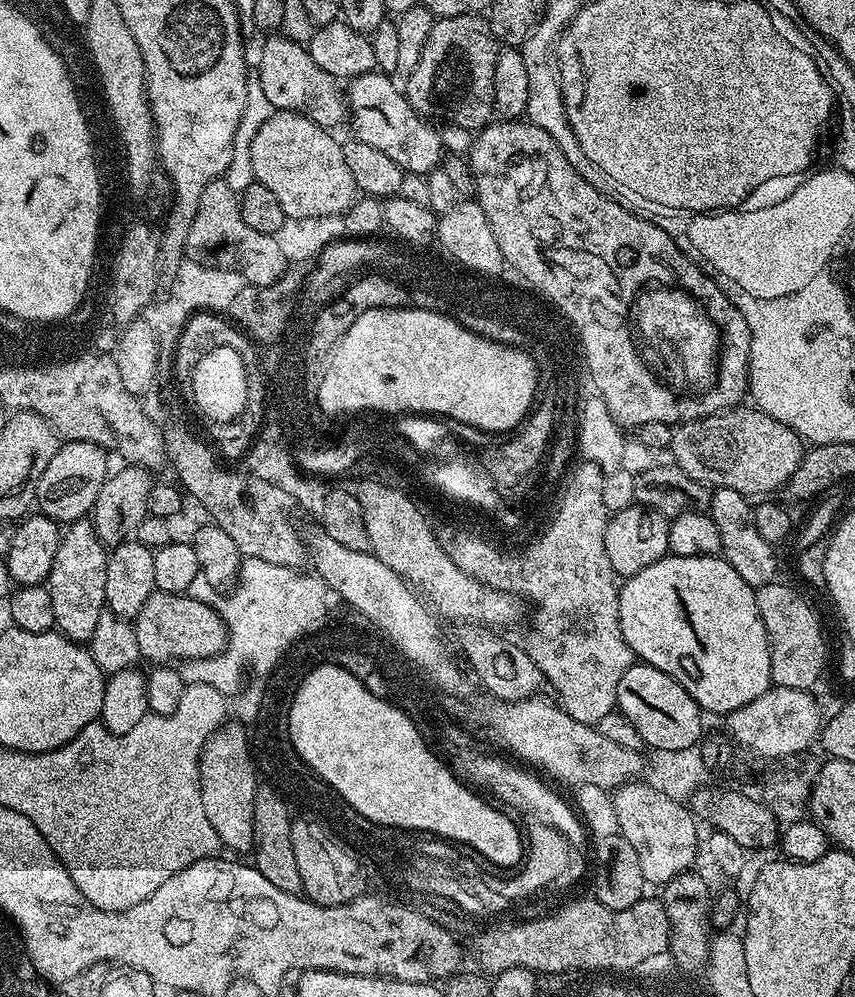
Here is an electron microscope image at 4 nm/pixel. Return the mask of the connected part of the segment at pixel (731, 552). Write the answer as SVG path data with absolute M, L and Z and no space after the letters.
M717 488L712 492L710 515L714 518L714 526L718 526L718 534L722 538L720 547L722 559L730 566L734 566L734 570L738 570L738 578L742 578L742 582L746 582L755 590L777 579L777 549L768 544L755 528L752 517L753 509L749 497L738 494L738 490Z

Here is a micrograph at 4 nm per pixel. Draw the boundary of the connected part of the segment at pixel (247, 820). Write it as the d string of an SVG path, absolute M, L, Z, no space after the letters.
M240 728L212 732L200 751L200 793L207 819L225 849L251 853L254 842L254 798L258 781L258 765L250 762Z

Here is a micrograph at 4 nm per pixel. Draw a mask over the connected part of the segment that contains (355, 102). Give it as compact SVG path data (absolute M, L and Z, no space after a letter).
M377 70L355 76L347 85L346 100L350 105L350 124L352 120L352 128L356 131L353 132L355 139L375 146L378 150L382 150L382 154L394 158L394 162L398 162L398 166L403 168L405 173L427 174L433 172L436 168L441 167L440 133L436 128L432 129L428 125L431 123L412 108L411 102L407 100L402 91L401 85L399 83L396 85L394 80L391 75L385 75Z

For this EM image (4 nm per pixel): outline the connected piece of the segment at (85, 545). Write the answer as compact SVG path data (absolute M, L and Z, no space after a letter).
M91 519L73 520L63 529L46 587L50 603L54 605L56 628L67 640L91 641L94 626L98 626L98 618L106 610L104 599L108 554L109 549L98 538Z

